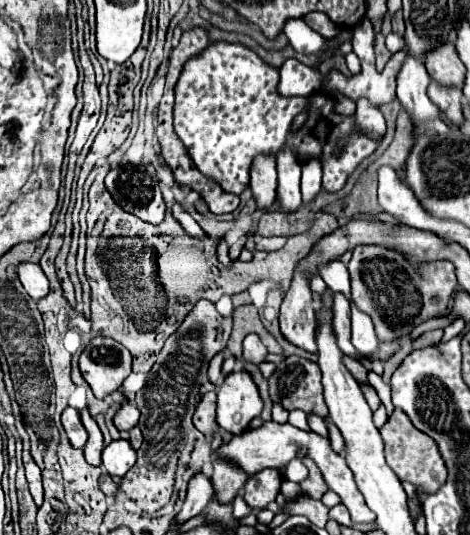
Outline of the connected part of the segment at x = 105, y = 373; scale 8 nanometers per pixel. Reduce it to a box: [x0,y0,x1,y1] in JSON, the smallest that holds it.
[79,337,131,399]

